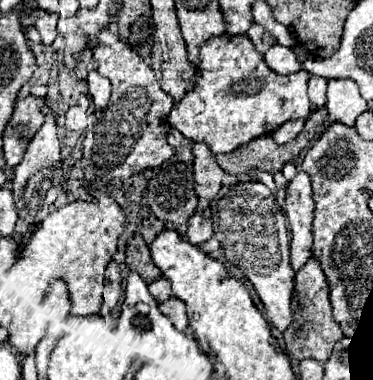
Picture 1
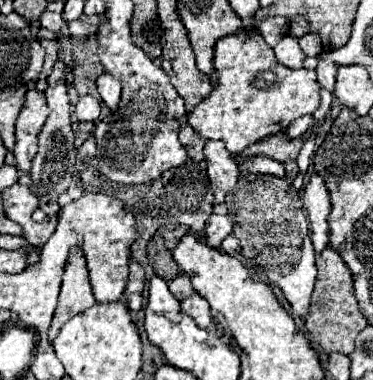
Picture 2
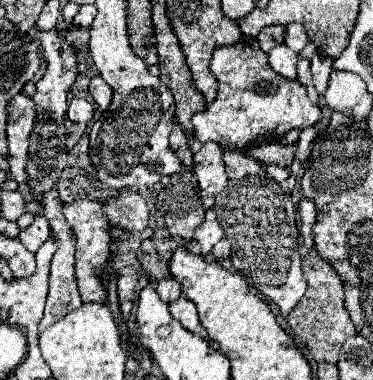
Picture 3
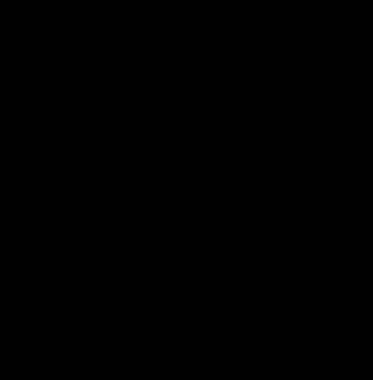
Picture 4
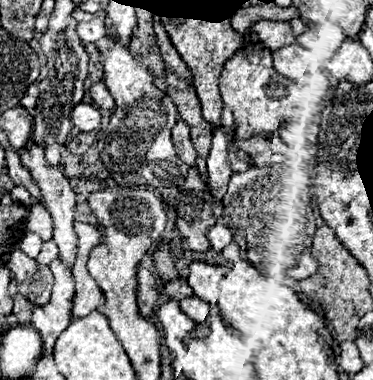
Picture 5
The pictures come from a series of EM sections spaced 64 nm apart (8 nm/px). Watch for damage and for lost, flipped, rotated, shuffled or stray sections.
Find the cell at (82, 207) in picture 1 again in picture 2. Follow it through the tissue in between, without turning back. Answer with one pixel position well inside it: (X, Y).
(105, 228)

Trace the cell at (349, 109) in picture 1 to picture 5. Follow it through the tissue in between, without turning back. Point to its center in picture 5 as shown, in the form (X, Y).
(354, 62)

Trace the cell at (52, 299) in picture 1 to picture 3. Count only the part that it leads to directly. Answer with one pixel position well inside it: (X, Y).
(64, 297)

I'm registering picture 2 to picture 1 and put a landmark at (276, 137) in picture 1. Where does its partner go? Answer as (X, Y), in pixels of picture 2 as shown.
(289, 132)

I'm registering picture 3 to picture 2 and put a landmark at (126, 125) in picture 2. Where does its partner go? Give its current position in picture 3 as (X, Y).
(118, 130)

